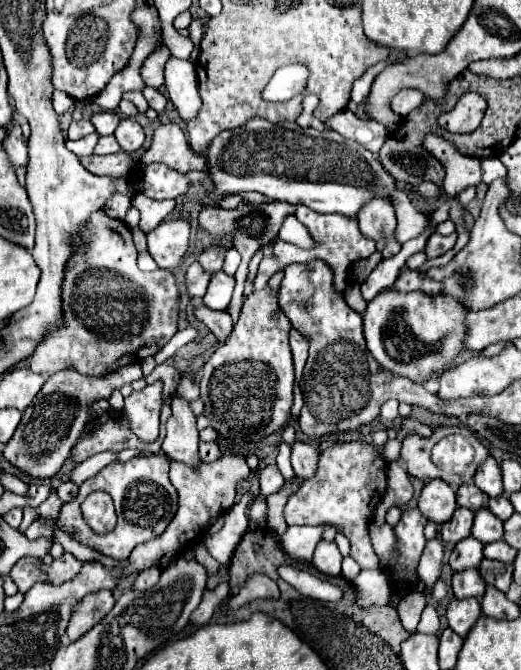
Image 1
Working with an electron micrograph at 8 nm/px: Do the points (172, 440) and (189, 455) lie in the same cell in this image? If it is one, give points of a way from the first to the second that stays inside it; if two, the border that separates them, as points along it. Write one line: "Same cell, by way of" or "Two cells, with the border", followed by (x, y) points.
Same cell, by way of (190, 450)

